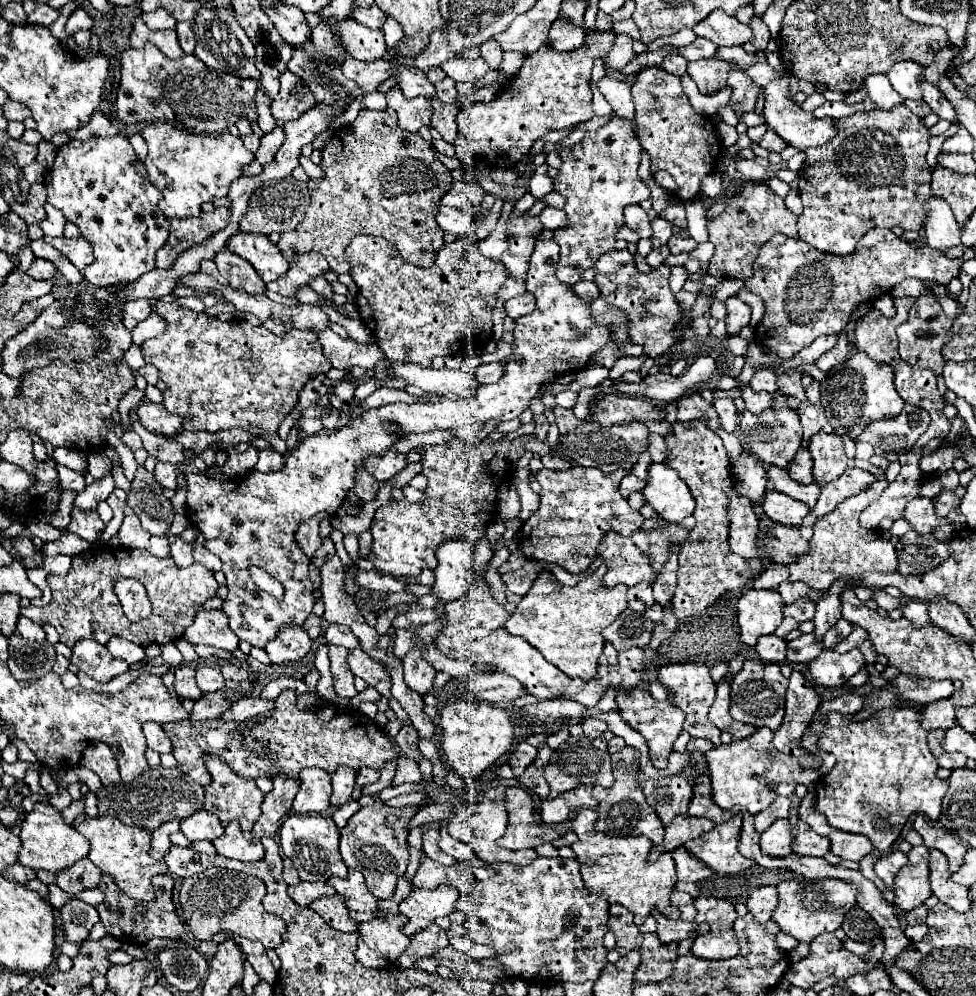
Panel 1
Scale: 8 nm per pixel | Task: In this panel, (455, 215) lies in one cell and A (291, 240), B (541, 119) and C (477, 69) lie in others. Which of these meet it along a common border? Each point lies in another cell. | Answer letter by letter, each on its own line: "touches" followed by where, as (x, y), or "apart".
A: touches (436, 220)
B: apart
C: apart

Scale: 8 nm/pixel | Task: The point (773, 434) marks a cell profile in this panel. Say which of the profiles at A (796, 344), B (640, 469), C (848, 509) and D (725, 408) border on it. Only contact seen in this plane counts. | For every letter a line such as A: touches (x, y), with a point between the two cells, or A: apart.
A: apart
B: apart
C: apart
D: touches (737, 421)

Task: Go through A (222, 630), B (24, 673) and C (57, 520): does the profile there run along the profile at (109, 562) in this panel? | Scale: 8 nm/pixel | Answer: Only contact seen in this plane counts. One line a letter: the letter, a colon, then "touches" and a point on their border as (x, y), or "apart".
A: touches (192, 620)
B: touches (30, 619)
C: apart

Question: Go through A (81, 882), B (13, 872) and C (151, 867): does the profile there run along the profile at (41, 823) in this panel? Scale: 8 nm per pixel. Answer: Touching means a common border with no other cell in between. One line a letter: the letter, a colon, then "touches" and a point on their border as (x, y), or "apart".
A: touches (70, 865)
B: touches (25, 866)
C: touches (84, 837)

